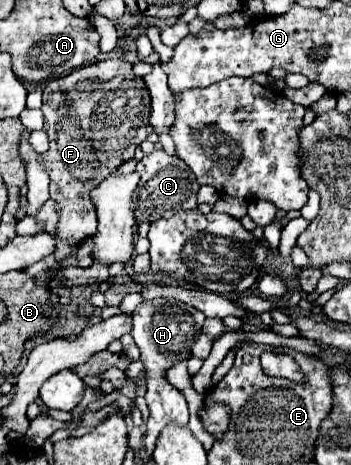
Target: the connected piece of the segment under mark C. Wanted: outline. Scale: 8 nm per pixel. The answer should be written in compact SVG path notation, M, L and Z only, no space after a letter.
M154 150L152 154L146 154L138 162L136 170L140 174L138 196L134 200L136 222L140 222L140 220L152 220L154 222L160 218L170 218L178 210L192 210L198 206L196 192L200 186L192 174L192 170L188 170L188 166L178 156L172 156L164 150Z

